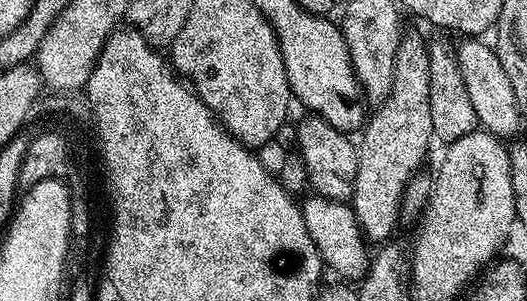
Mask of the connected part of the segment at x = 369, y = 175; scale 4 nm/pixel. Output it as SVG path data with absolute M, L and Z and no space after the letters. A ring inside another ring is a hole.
M406 31L402 35L401 42L399 44L399 50L395 56L395 74L393 75L393 85L391 90L385 96L385 99L380 101L376 105L377 113L370 115L365 121L365 127L359 136L359 147L357 149L357 161L359 162L359 170L355 174L355 190L353 191L353 198L351 201L354 214L357 215L358 222L361 230L364 233L366 241L373 242L373 240L381 240L377 242L385 242L390 239L389 236L393 232L393 227L399 224L399 217L401 215L401 203L403 202L403 194L405 193L405 187L411 182L413 176L418 175L422 171L421 163L425 160L425 155L429 152L429 143L435 140L435 135L432 128L431 120L431 101L430 101L430 63L428 61L429 46L426 37L421 37L417 32Z

